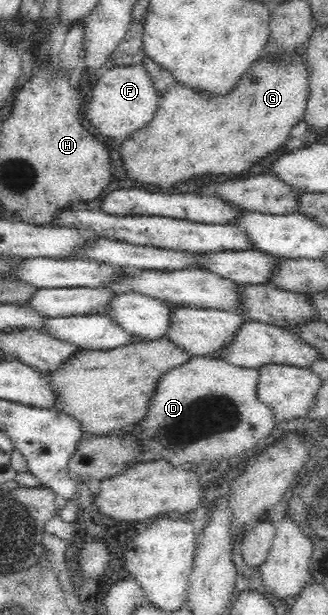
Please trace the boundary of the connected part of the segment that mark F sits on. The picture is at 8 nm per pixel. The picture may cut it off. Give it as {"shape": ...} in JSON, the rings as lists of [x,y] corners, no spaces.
{"shape":[[[108,65],[98,75],[98,82],[92,88],[92,94],[86,98],[84,114],[100,136],[121,142],[154,118],[160,97],[142,65]]]}

